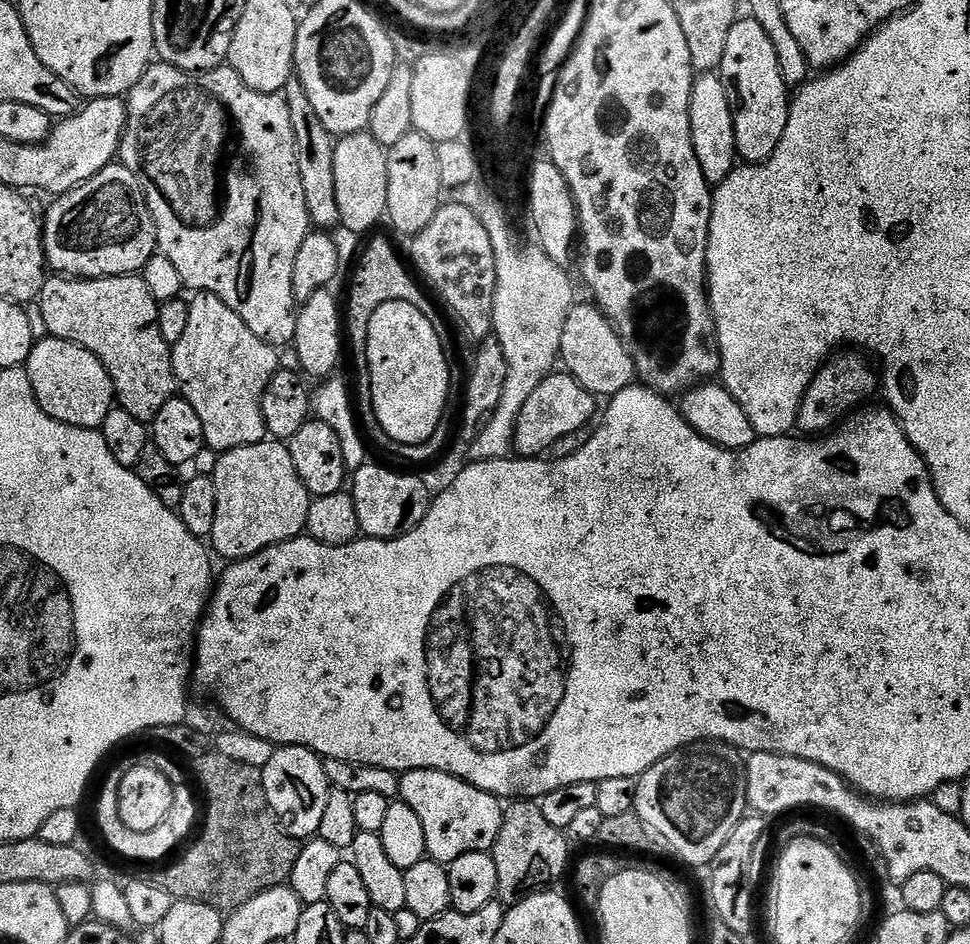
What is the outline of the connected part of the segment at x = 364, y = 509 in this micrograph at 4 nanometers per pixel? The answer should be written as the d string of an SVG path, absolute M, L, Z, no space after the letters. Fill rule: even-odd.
M367 462L350 476L350 495L358 510L358 526L370 540L393 540L414 530L426 518L430 503L428 488L416 476Z

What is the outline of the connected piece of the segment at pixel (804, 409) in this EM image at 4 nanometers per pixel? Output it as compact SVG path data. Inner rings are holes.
M848 350L843 354L833 355L831 360L821 366L814 378L814 382L810 382L810 386L802 398L802 406L798 410L796 428L799 431L804 431L801 433L824 434L829 430L835 429L849 413L859 409L865 402L871 401L868 399L875 392L877 395L877 369L875 372L863 358L865 359L859 351ZM844 354L845 356L840 356Z

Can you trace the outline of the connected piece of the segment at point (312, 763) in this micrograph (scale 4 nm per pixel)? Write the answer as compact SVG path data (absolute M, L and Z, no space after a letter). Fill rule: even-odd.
M280 746L277 747L274 758L266 762L262 771L268 806L281 828L301 842L307 841L307 836L315 837L322 826L322 814L326 811L326 798L330 787L324 760L308 748Z

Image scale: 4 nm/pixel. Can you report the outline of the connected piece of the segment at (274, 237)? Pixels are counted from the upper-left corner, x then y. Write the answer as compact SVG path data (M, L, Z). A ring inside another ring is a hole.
M156 62L144 71L140 81L126 93L126 103L128 124L124 127L124 137L120 139L118 160L127 168L139 170L146 180L148 175L148 180L152 183L148 184L147 180L143 189L146 202L150 206L150 214L154 218L159 255L170 258L170 263L176 267L178 274L182 274L185 289L193 293L209 292L222 298L222 302L226 302L226 306L230 306L230 310L234 310L234 314L238 314L238 318L242 318L242 322L246 322L246 326L250 326L250 330L254 330L258 338L262 338L277 350L287 349L296 333L298 311L294 298L294 258L298 258L298 249L310 231L310 221L306 210L306 197L302 195L302 174L298 174L294 126L290 126L290 110L283 95L250 90L250 86L246 86L246 82L238 78L231 66L221 66L212 72L196 75L175 68L172 64Z

